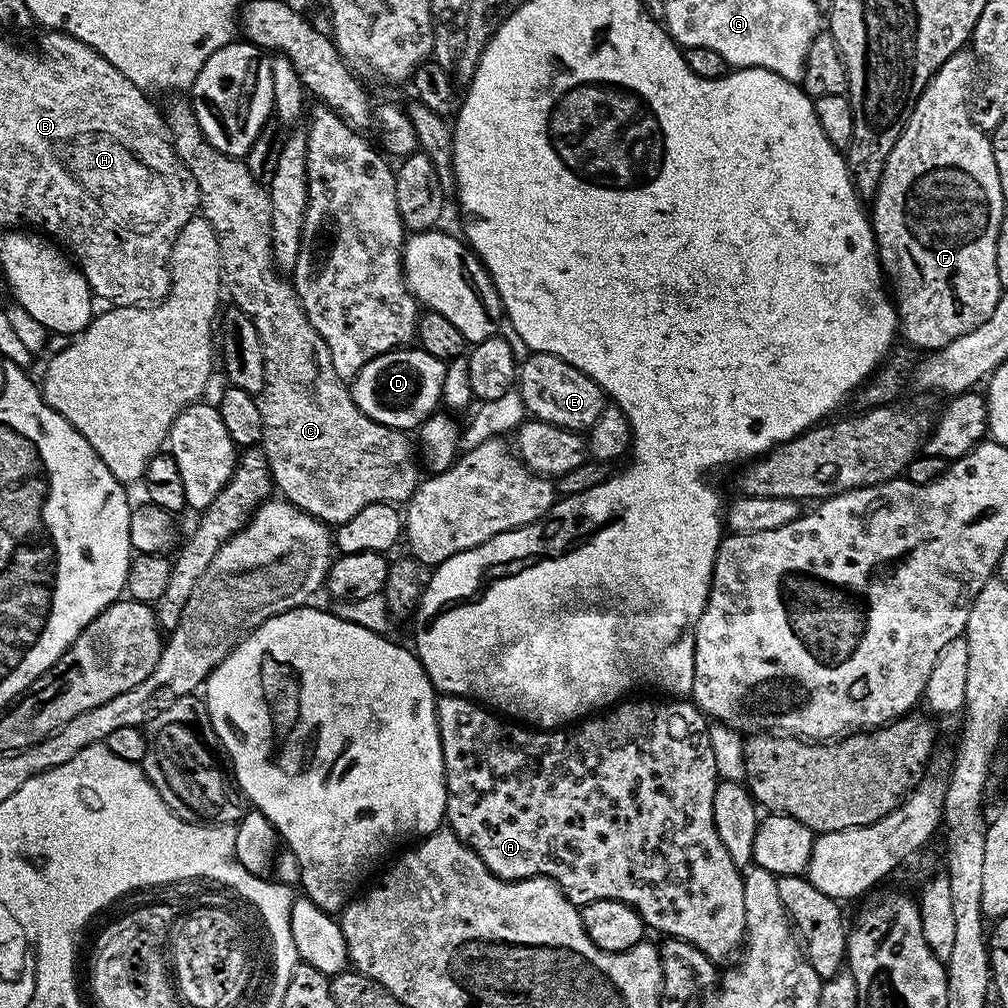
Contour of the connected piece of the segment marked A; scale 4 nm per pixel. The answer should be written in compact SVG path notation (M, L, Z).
M441 695L436 701L436 721L438 722L438 734L440 735L442 758L444 759L444 781L446 782L446 790L448 791L446 810L444 811L447 827L451 828L452 833L454 833L463 844L470 846L470 850L474 850L474 854L478 854L478 858L482 858L482 862L486 862L488 869L498 878L502 878L503 880L528 880L531 876L546 876L563 890L564 897L569 902L577 906L583 906L590 902L598 902L599 900L626 902L644 919L645 925L647 925L651 931L653 928L656 932L665 932L663 934L665 937L690 942L694 946L698 946L698 950L705 952L713 962L728 960L732 955L735 957L737 953L741 951L742 945L746 940L746 898L744 897L744 877L742 875L742 869L736 865L734 858L730 858L730 854L726 854L726 846L722 846L722 838L718 838L718 830L714 830L714 790L718 783L718 777L715 768L714 751L710 744L710 734L708 733L708 727L710 725L709 717L705 716L704 713L696 707L695 703L688 698L664 699L665 701L632 699L633 698L625 699L623 702L609 707L603 714L596 714L591 718L581 719L575 726L565 726L559 730L533 730L531 727L521 726L519 723L509 722L507 719L501 718L495 711L481 706L475 700L469 700L467 696Z

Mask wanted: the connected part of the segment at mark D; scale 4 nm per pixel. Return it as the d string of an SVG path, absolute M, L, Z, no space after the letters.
M419 346L396 348L375 356L351 381L350 391L358 410L382 426L401 430L419 429L421 424L441 407L442 381L446 379L446 363L426 354Z

